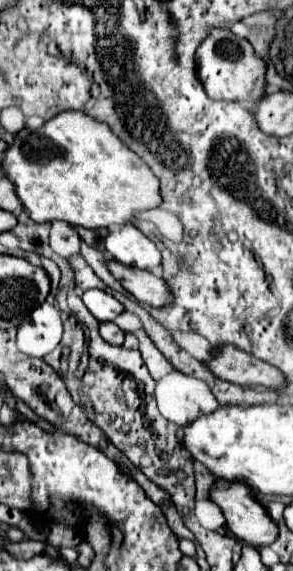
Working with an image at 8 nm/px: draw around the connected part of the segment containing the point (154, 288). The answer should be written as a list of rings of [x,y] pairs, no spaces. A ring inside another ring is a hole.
[[[111,262],[109,268],[123,284],[123,288],[131,292],[139,302],[145,302],[153,308],[167,306],[167,302],[171,302],[171,290],[167,290],[167,282],[163,278],[153,276],[149,270],[131,268],[119,262]]]

